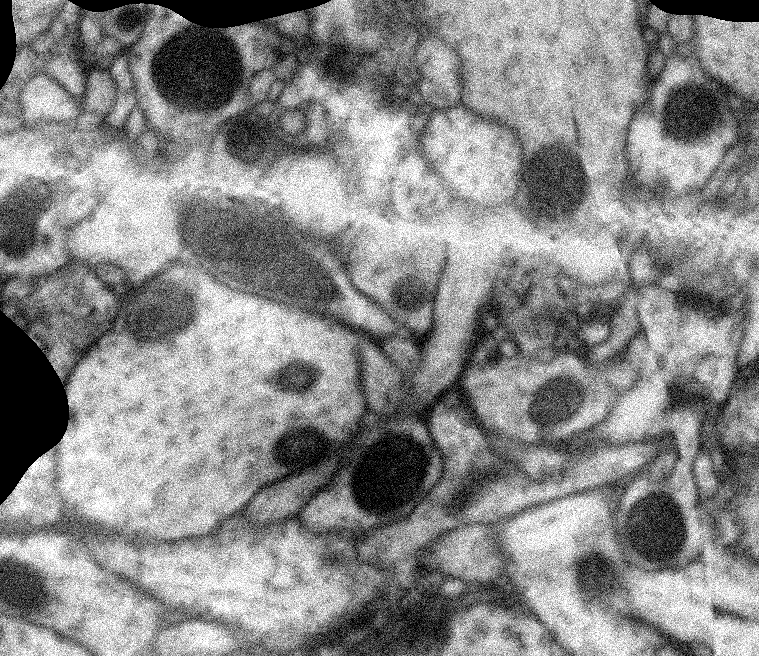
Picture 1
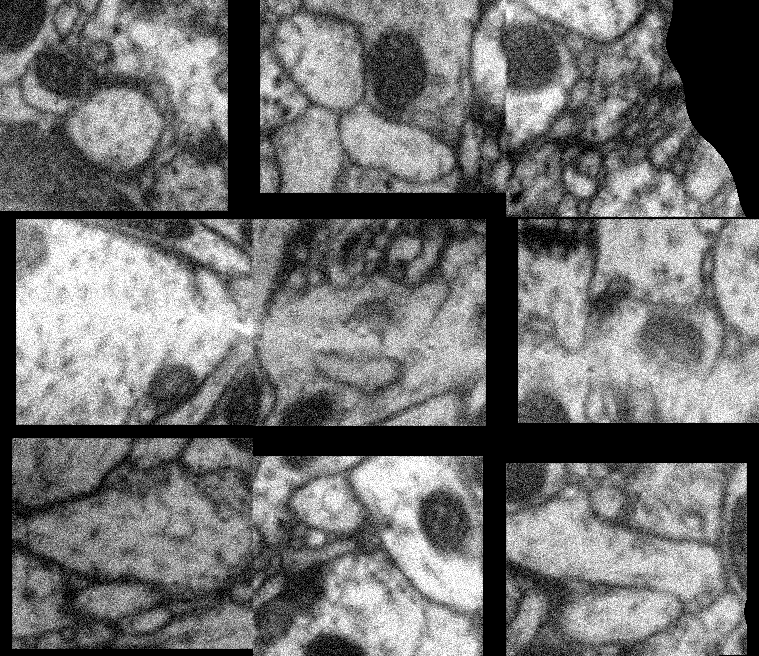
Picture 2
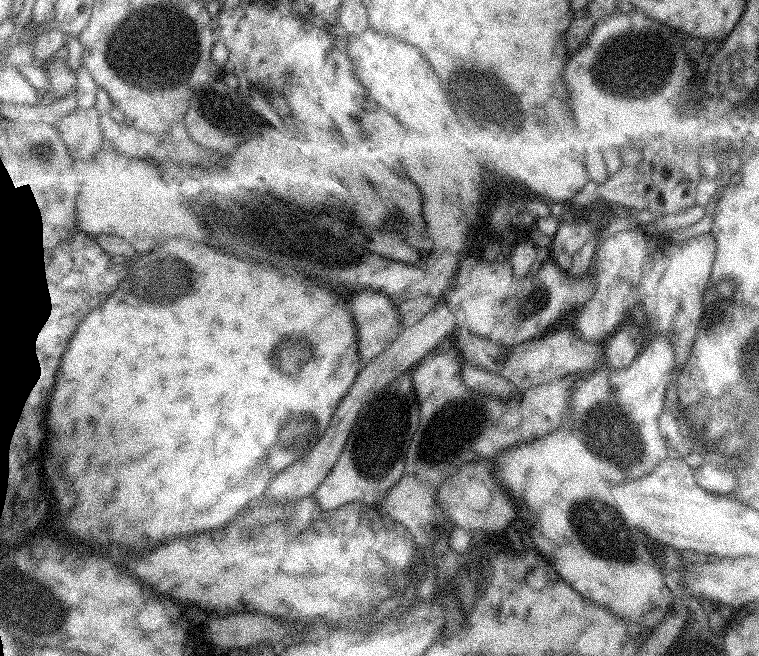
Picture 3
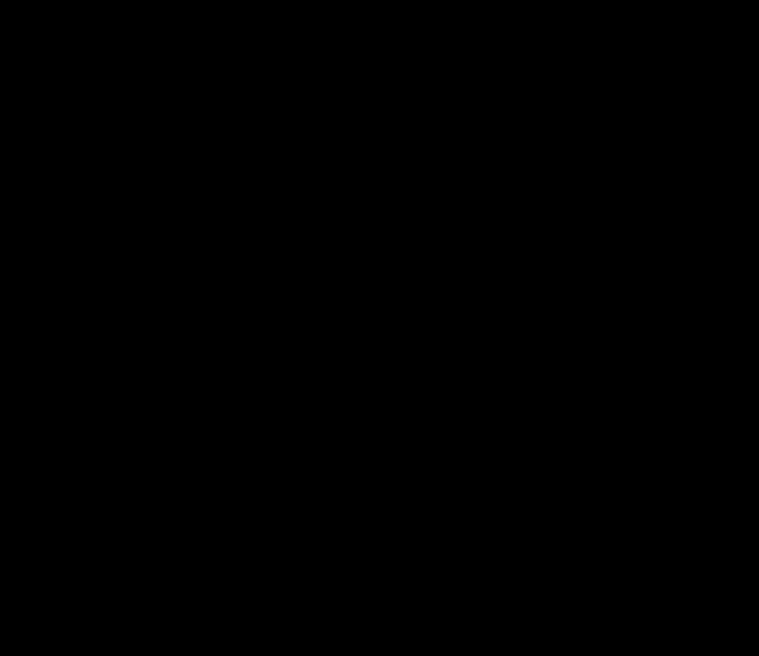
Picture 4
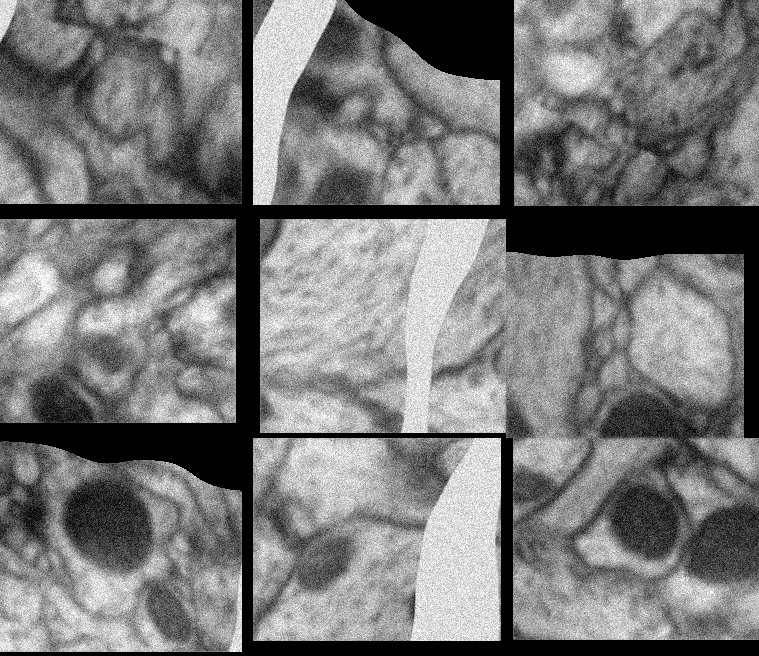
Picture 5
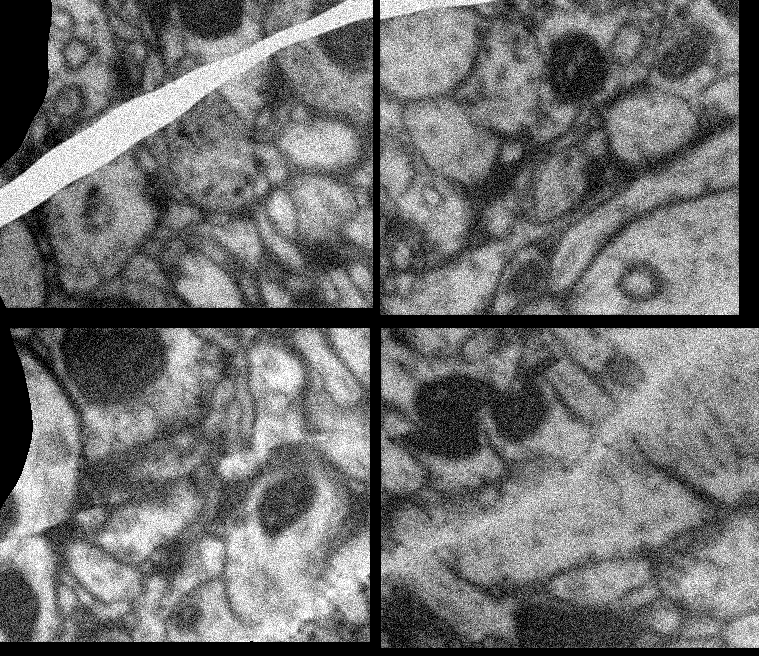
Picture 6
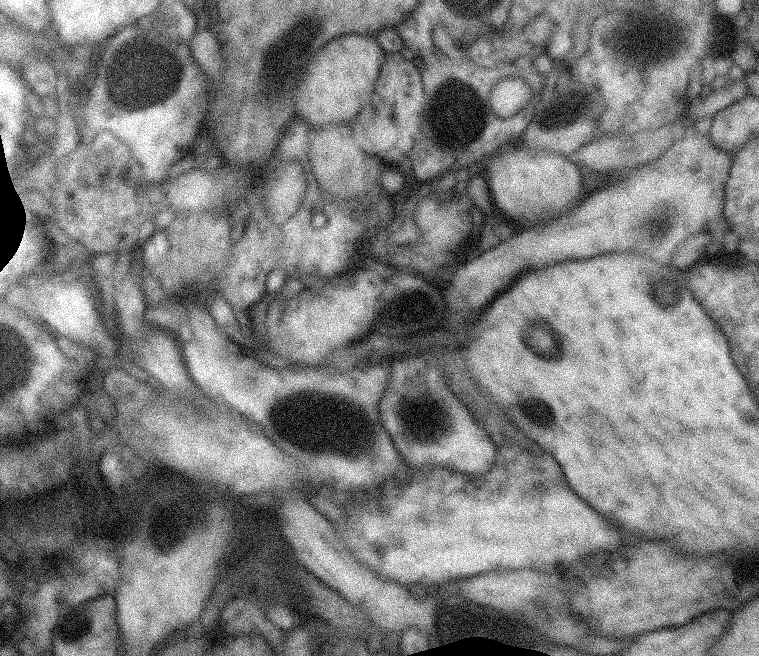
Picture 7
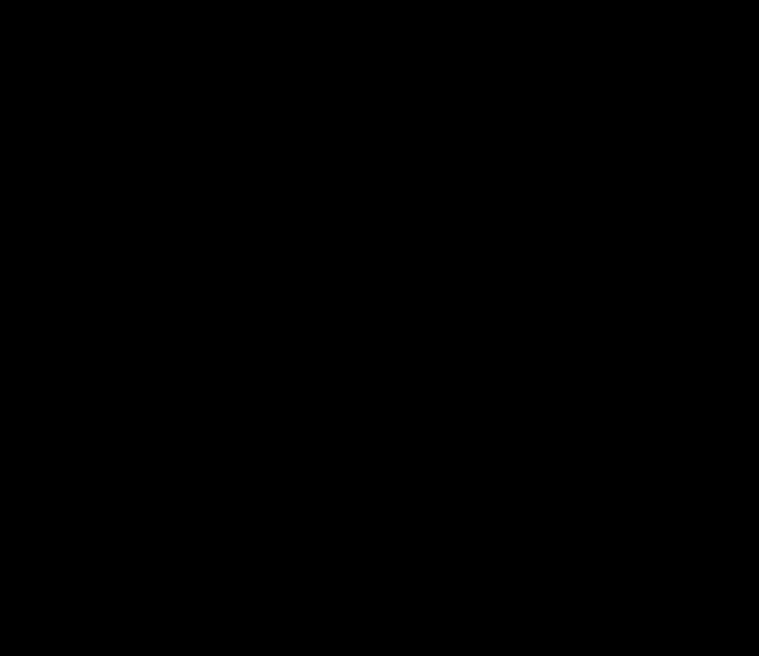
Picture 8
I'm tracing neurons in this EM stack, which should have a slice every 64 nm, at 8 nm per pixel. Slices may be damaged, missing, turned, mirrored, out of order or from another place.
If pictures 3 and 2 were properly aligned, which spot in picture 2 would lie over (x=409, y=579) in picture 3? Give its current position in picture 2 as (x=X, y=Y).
(x=266, y=569)

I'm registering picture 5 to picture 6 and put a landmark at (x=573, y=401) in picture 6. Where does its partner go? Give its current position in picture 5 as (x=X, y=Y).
(x=586, y=515)

